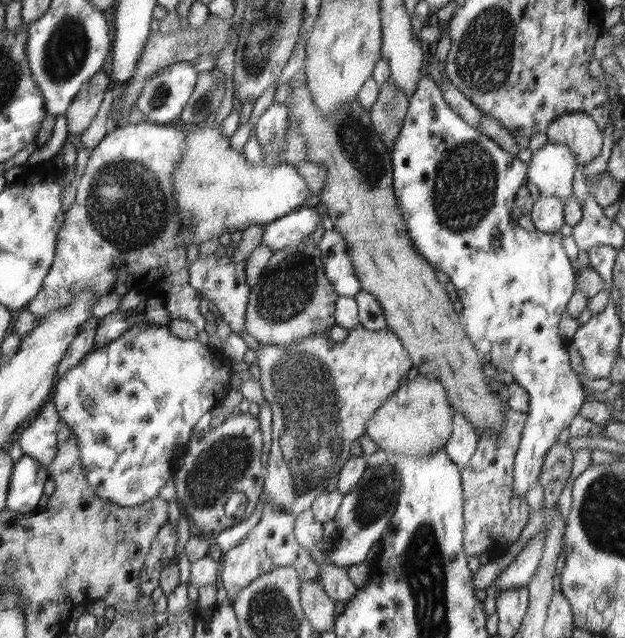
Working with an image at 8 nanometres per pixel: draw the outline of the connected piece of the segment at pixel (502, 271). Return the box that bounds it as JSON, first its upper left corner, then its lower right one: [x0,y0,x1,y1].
[391,74,586,498]

